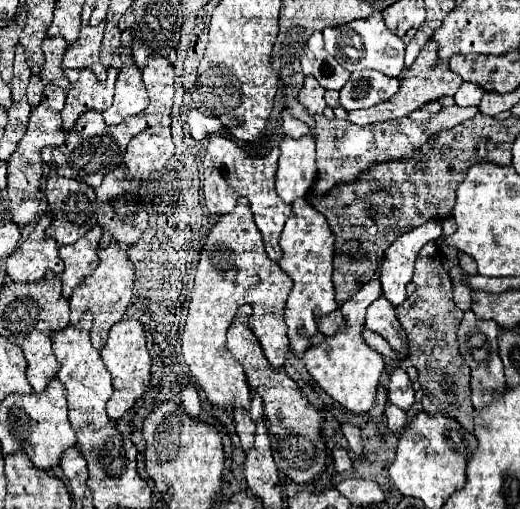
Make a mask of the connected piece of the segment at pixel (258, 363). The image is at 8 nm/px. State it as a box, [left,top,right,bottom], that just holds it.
[228,305,326,483]

